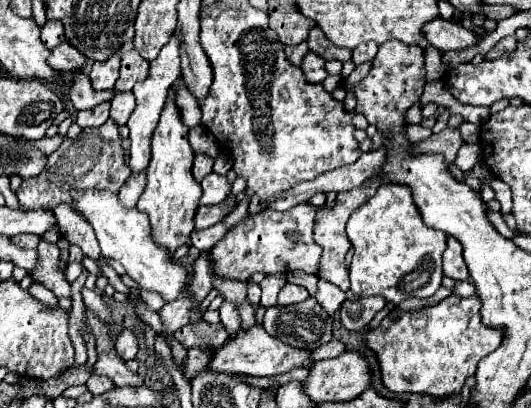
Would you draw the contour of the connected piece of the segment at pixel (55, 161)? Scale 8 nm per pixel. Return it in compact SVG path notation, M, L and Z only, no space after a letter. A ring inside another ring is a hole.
M108 119L104 125L96 129L82 129L82 133L76 139L64 139L62 145L46 157L44 169L32 177L24 179L22 185L16 191L16 197L20 201L20 209L48 209L54 211L58 205L66 203L74 207L72 191L110 191L118 193L118 189L126 183L130 177L130 167L124 165L124 149L122 149L122 137L120 137L120 125Z

